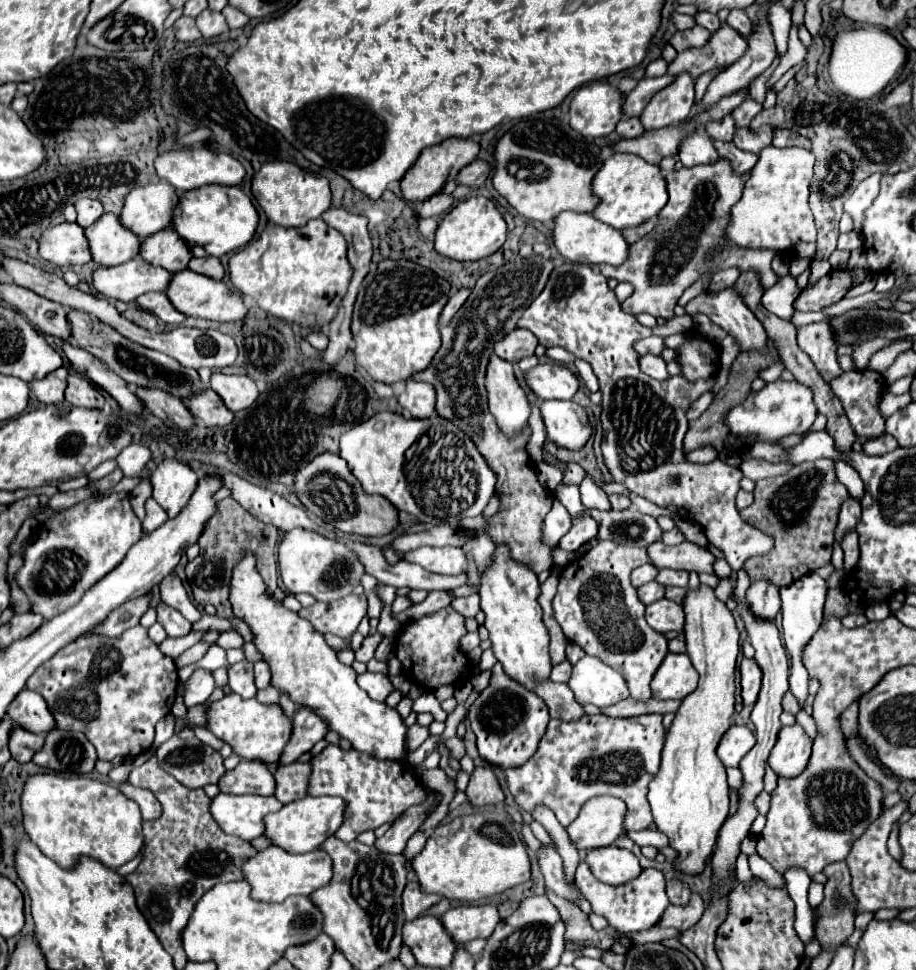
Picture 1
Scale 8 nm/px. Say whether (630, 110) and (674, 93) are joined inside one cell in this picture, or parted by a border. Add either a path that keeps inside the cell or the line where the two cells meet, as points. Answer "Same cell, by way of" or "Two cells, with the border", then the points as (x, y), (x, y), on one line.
Two cells, with the border (639, 117), (651, 101), (651, 98), (659, 90), (663, 90), (663, 88), (675, 82), (678, 75)

